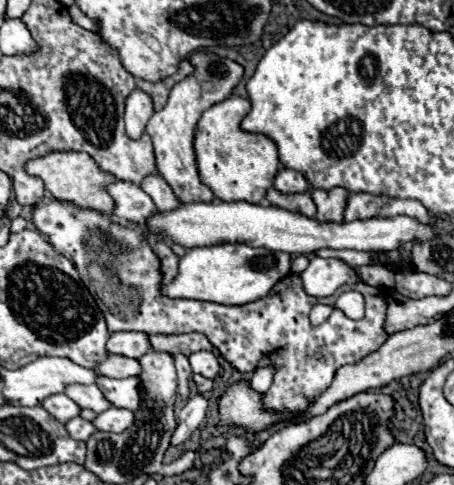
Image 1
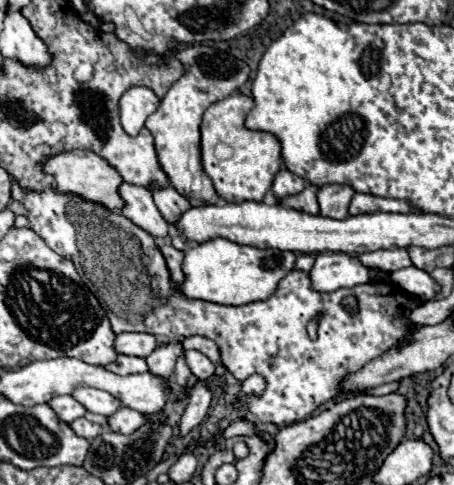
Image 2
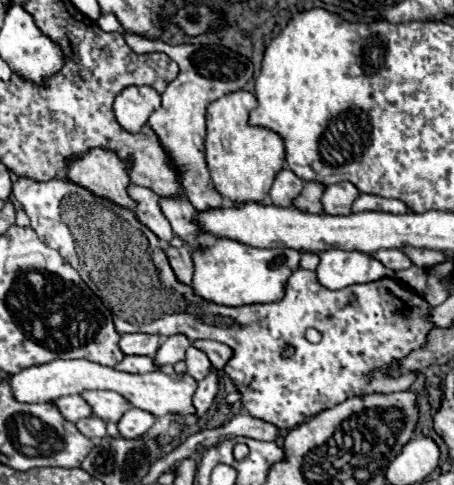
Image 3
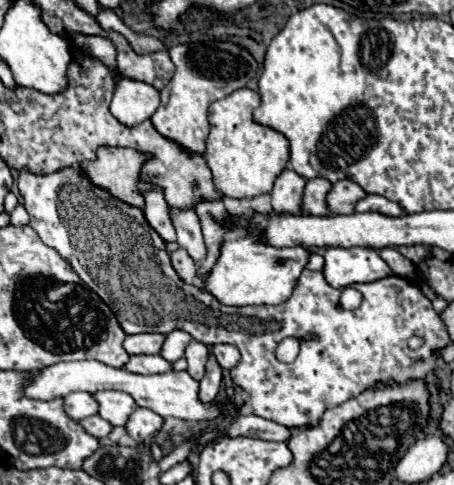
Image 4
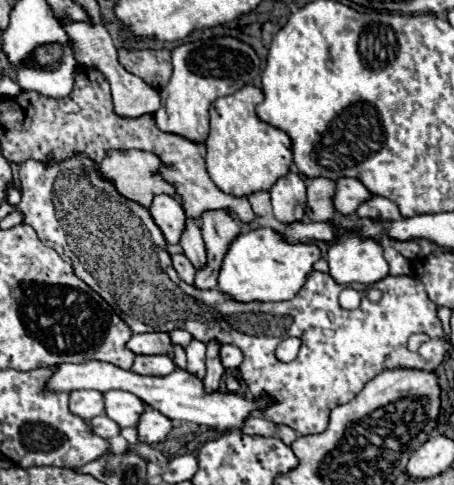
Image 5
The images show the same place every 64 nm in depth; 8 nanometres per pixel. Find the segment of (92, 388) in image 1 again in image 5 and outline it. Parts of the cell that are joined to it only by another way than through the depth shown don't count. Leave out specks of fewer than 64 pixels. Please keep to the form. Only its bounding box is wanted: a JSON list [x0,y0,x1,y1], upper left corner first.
[104,390,148,426]

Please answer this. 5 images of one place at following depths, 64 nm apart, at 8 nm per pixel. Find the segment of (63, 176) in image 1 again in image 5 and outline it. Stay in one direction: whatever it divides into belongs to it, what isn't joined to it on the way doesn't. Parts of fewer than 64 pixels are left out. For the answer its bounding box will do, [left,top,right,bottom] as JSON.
[98,150,174,208]

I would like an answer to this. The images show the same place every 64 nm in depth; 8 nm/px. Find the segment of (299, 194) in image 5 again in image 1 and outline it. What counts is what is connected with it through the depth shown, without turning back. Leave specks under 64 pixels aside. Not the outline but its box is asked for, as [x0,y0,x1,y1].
[274,168,310,194]

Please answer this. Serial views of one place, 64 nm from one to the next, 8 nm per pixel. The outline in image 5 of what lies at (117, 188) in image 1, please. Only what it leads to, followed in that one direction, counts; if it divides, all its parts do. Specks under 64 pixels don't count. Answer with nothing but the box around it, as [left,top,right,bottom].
[148,194,186,244]

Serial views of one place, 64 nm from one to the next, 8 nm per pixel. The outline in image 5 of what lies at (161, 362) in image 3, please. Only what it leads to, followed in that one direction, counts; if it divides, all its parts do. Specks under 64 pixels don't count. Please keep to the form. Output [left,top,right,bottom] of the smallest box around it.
[170,330,192,348]

